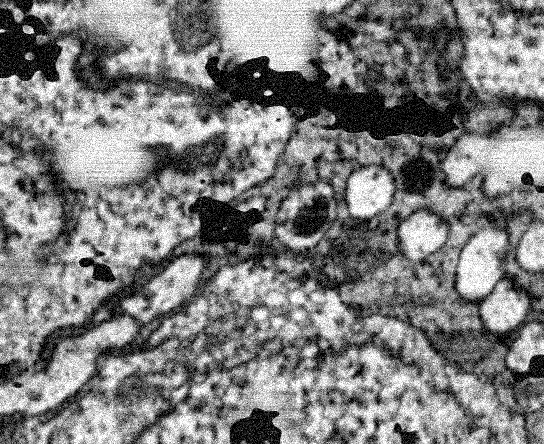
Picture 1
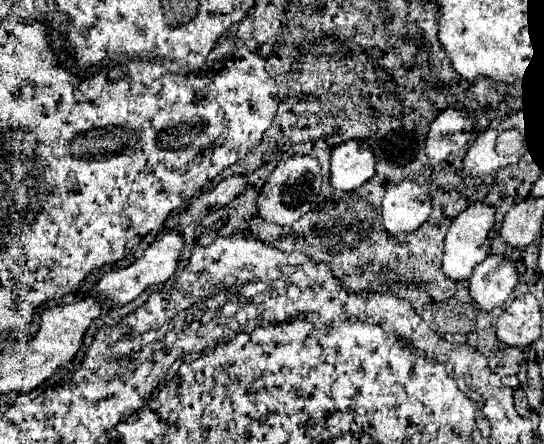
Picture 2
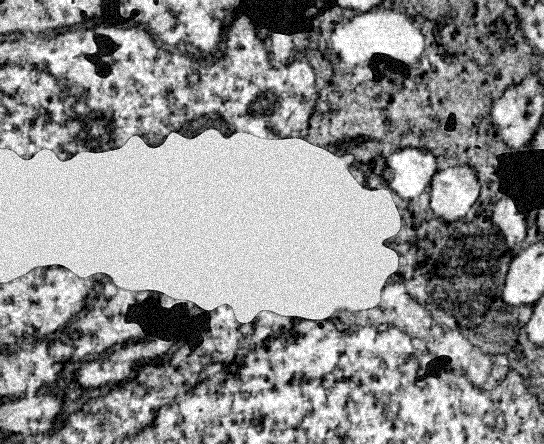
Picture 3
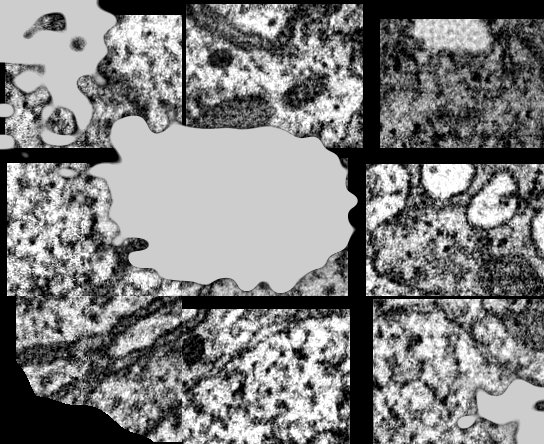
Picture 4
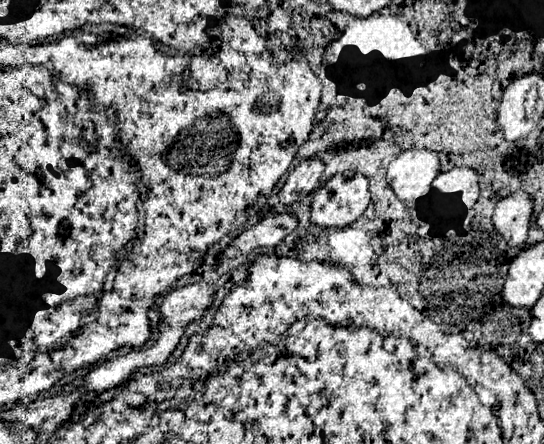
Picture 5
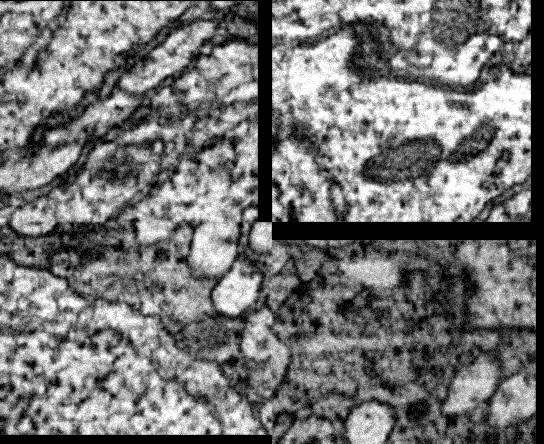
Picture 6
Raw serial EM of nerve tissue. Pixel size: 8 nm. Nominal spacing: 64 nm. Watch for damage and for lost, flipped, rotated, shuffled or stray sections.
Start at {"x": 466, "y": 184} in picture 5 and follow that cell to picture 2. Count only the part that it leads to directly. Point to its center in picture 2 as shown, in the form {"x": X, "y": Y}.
{"x": 406, "y": 206}

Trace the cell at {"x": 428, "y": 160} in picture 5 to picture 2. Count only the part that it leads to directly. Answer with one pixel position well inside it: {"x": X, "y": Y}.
{"x": 352, "y": 163}

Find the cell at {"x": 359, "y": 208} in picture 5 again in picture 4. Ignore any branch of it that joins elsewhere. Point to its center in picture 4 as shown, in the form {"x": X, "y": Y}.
{"x": 379, "y": 193}

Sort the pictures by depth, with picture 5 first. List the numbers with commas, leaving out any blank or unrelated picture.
5, 3, 4, 6, 1, 2

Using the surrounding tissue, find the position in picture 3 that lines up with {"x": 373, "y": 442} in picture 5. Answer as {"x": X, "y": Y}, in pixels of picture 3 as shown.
{"x": 376, "y": 436}

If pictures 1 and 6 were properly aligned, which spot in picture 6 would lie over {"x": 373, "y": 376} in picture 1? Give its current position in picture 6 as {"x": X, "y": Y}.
{"x": 101, "y": 367}

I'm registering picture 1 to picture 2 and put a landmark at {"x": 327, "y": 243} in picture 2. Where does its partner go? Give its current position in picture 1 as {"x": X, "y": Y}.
{"x": 336, "y": 272}

